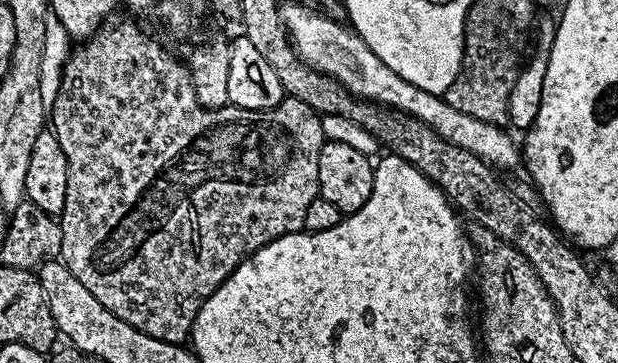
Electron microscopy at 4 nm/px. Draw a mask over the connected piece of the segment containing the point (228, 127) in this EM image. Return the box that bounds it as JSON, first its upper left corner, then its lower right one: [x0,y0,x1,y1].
[50,19,326,345]

